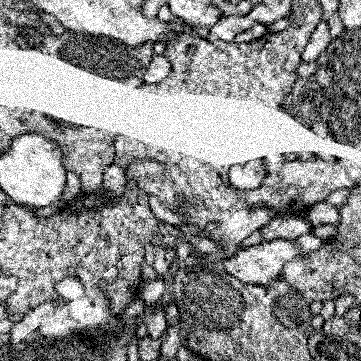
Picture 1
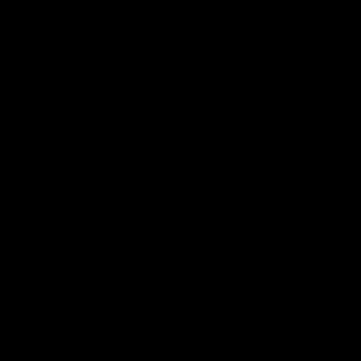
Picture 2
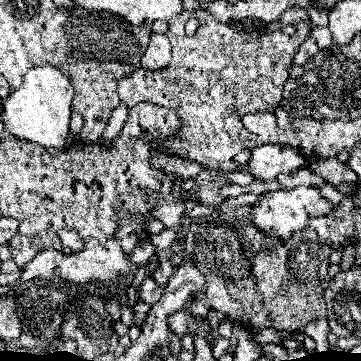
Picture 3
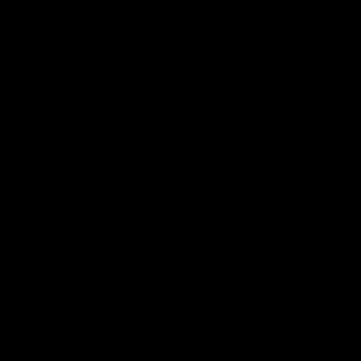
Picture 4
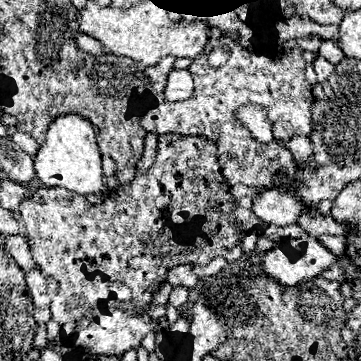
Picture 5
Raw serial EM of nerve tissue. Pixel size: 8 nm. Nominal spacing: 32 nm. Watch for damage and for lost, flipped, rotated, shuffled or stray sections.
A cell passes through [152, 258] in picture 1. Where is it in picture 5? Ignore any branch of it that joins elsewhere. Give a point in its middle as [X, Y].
[183, 276]

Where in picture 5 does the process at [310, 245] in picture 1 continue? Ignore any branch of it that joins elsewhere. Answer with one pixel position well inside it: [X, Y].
[333, 243]

